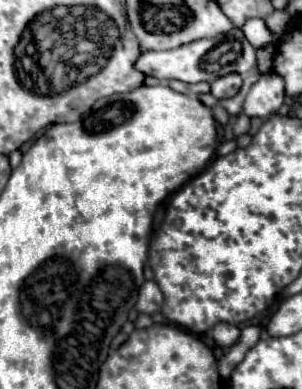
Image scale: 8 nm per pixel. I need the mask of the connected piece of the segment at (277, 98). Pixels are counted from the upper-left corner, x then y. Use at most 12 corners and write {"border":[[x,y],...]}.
{"border":[[262,74],[246,96],[244,114],[268,118],[284,104],[284,80]]}

